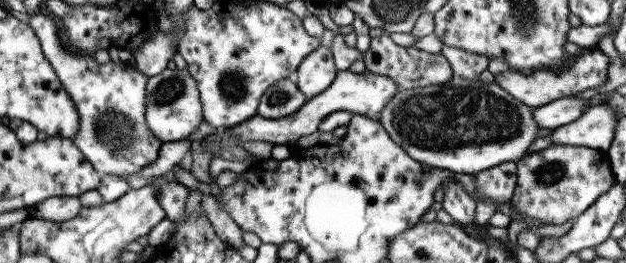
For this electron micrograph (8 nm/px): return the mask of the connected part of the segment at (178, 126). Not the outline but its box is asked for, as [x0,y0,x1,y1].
[145,67,203,143]

